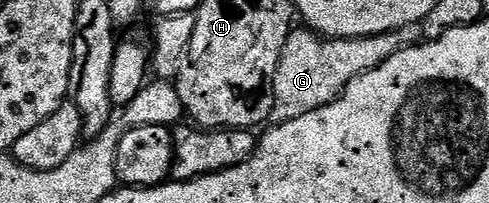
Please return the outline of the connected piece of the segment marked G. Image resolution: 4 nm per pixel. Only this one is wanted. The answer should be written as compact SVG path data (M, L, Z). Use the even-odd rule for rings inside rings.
M408 24L395 29L394 32L354 37L351 40L335 40L319 36L318 33L309 30L301 31L291 31L290 37L284 42L284 50L280 54L280 66L276 70L274 79L274 109L270 115L270 120L274 124L283 124L292 118L300 118L300 114L308 114L320 106L331 104L337 96L342 94L342 91L348 86L348 82L355 80L360 73L380 66L380 62L392 58L392 54L405 48L411 48L412 45L423 39L421 24Z

